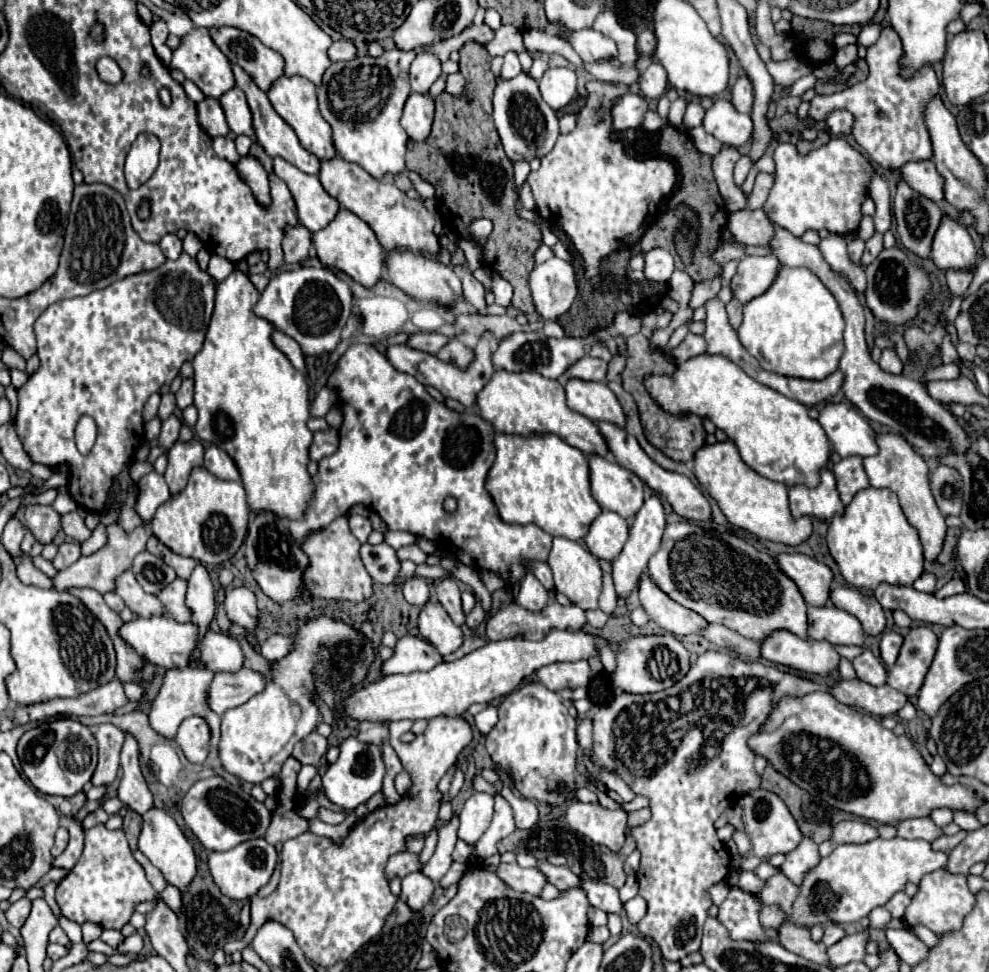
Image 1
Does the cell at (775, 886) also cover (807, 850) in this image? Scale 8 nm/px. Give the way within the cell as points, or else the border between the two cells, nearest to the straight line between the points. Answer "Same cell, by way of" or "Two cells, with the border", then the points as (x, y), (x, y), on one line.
Two cells, with the border (781, 871), (793, 884), (799, 887)

